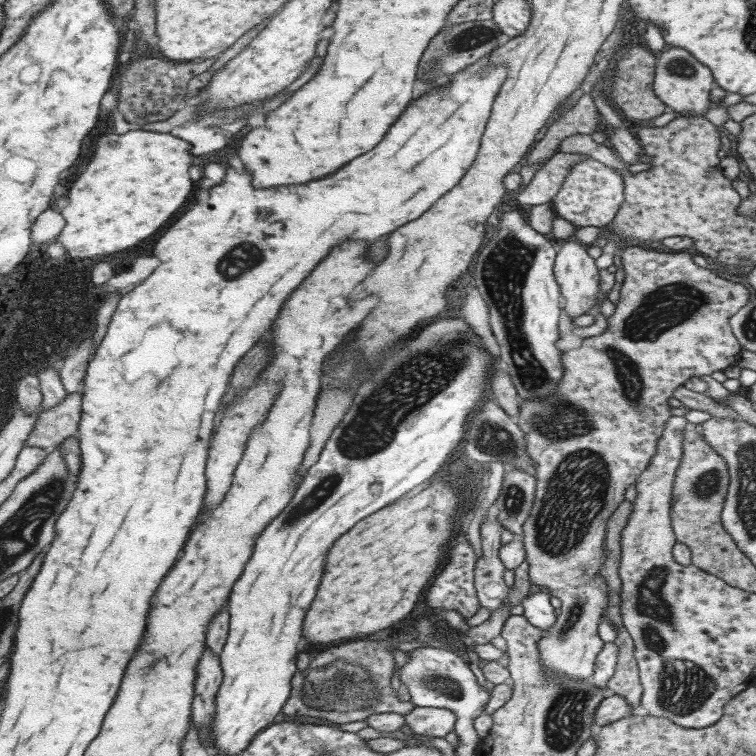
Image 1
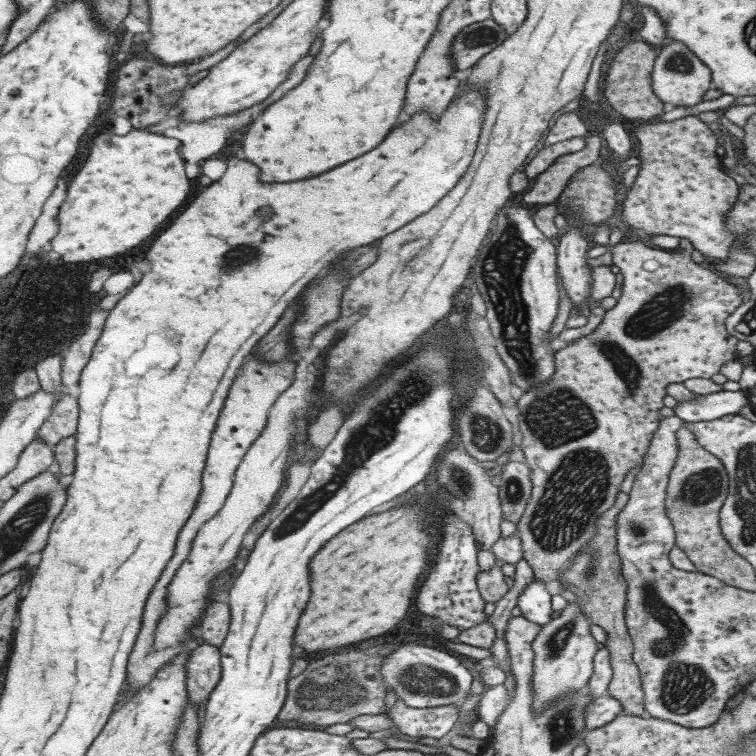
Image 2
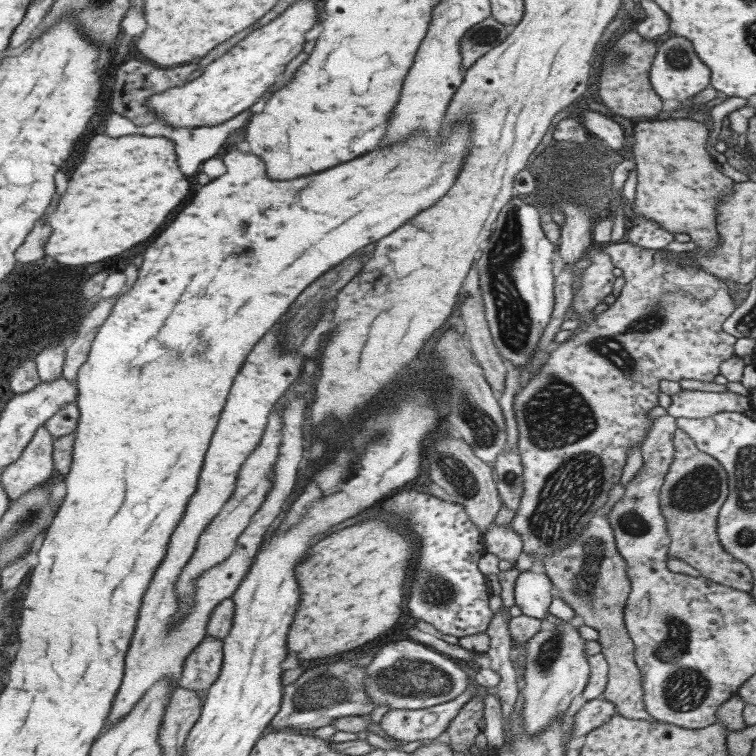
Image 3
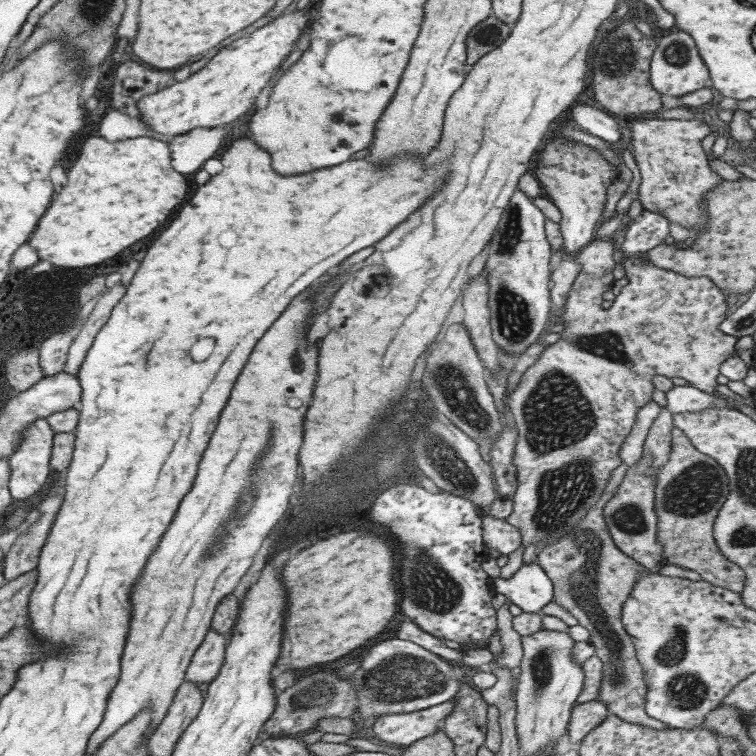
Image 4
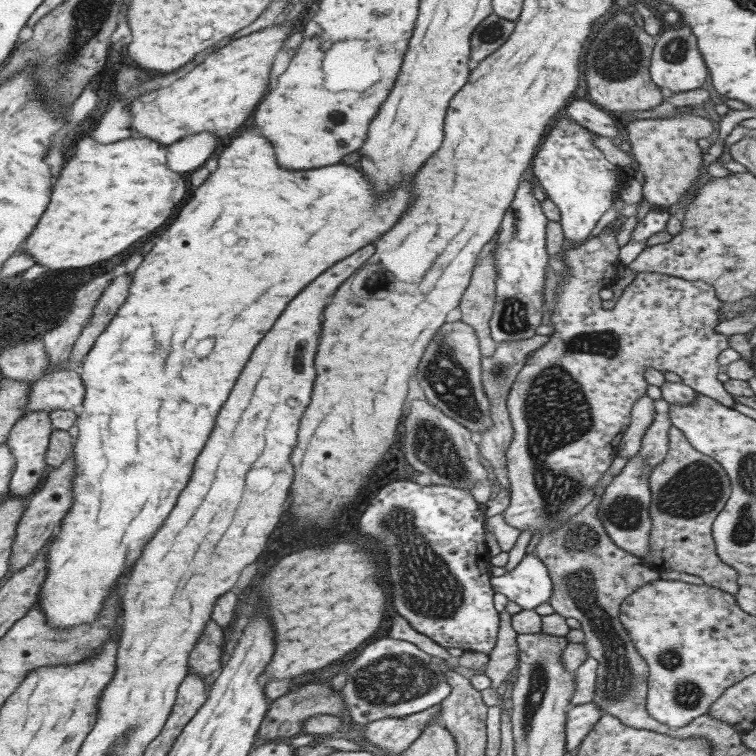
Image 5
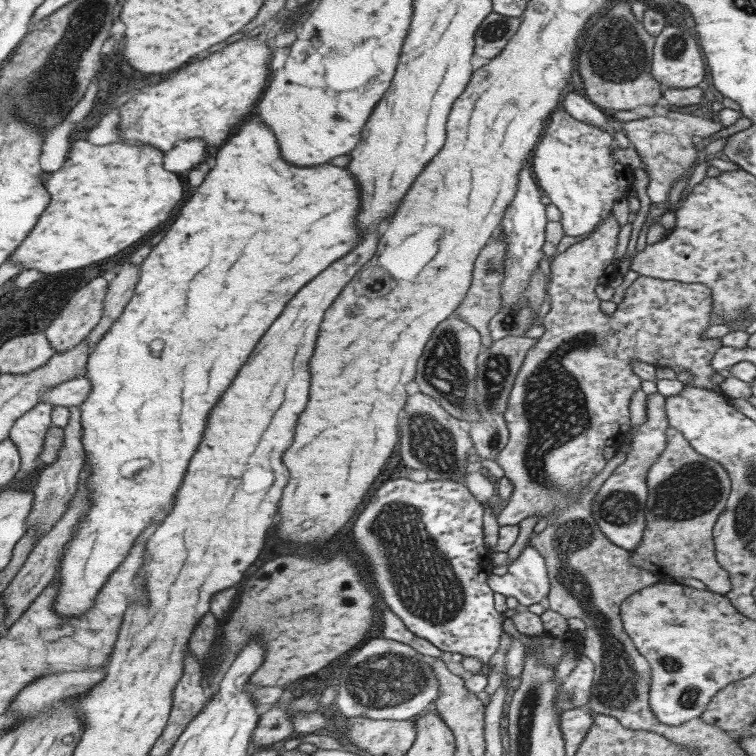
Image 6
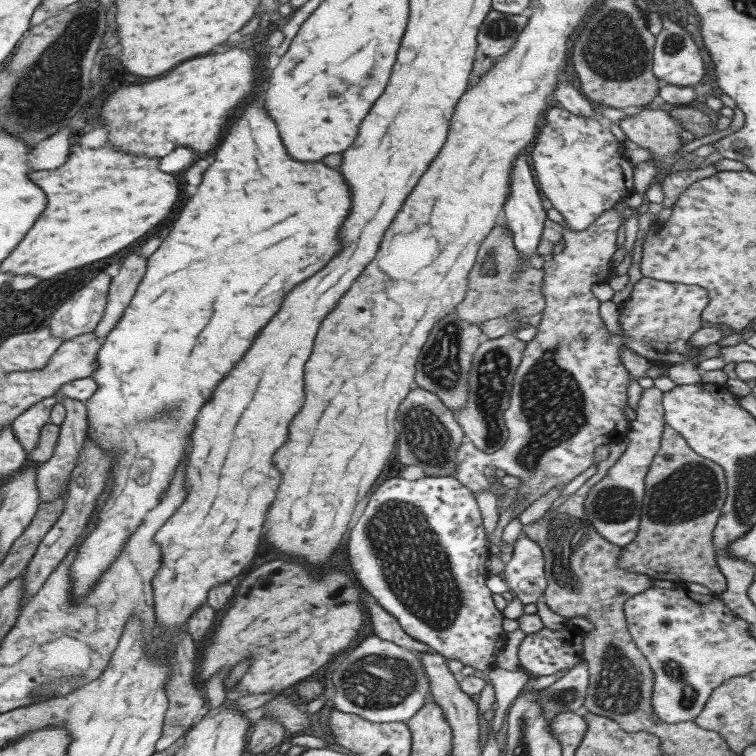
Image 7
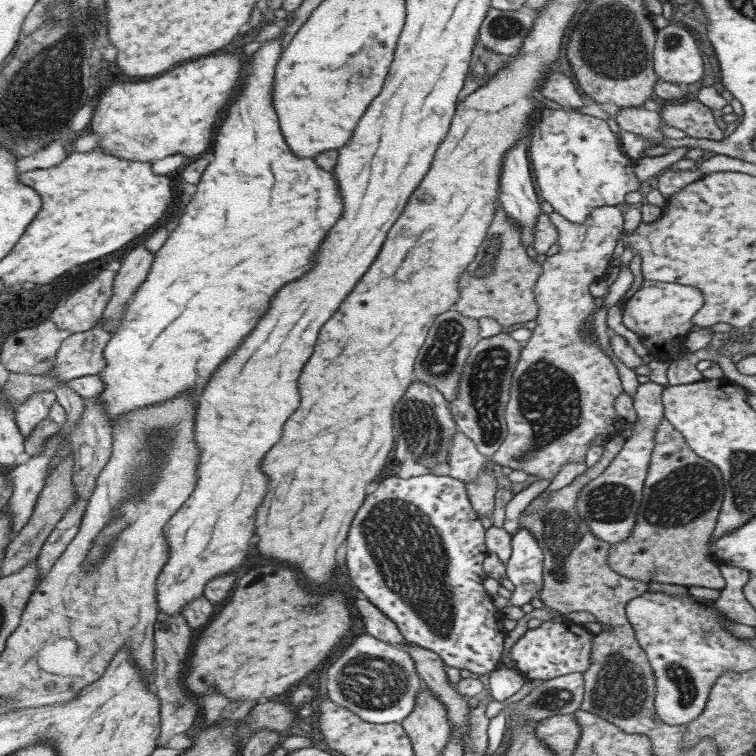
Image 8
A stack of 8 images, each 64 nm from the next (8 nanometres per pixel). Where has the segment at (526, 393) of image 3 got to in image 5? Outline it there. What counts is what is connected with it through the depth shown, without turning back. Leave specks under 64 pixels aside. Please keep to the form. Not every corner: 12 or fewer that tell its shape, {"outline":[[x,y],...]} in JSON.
{"outline":[[619,221],[567,271],[507,393],[513,528],[597,496],[643,370],[732,408],[713,286],[633,271]]}

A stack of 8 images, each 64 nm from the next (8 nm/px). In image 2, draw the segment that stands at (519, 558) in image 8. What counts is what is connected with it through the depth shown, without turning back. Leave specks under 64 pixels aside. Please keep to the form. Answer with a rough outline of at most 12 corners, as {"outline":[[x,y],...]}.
{"outline":[[538,579],[525,588],[521,617],[544,626],[552,620],[550,595]]}

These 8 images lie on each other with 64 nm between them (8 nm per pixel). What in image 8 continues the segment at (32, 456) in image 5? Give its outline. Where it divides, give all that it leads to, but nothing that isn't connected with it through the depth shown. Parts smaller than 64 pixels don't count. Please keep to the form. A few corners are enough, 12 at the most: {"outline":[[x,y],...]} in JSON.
{"outline":[[54,392],[31,394],[14,414],[23,439],[48,418]]}

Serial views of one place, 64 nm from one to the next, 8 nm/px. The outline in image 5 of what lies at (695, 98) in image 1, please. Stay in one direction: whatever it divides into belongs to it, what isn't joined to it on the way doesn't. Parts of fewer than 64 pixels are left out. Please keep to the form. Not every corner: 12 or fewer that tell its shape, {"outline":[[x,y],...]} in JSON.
{"outline":[[687,28],[659,32],[648,68],[657,89],[704,86],[707,70]]}

